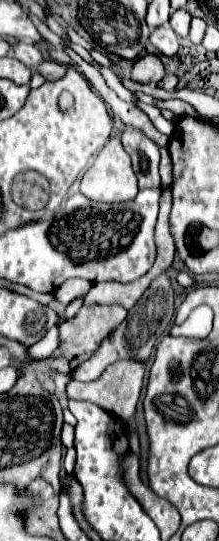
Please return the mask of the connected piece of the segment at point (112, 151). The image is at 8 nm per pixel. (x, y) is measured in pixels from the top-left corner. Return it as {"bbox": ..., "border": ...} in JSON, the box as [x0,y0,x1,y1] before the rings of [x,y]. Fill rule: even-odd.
{"bbox":[80,138,138,202],"border":[[[112,138],[98,154],[94,166],[84,174],[80,192],[94,202],[128,202],[138,194],[130,156],[118,138]]]}

